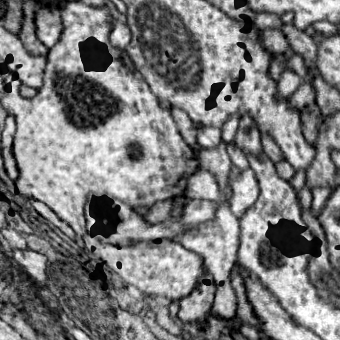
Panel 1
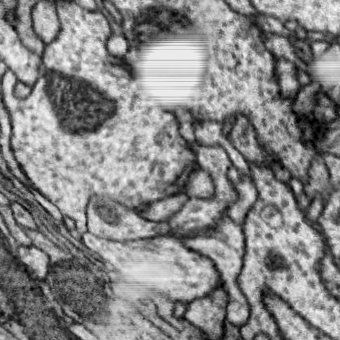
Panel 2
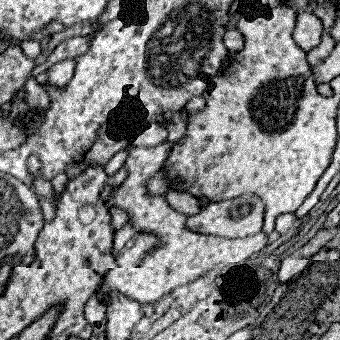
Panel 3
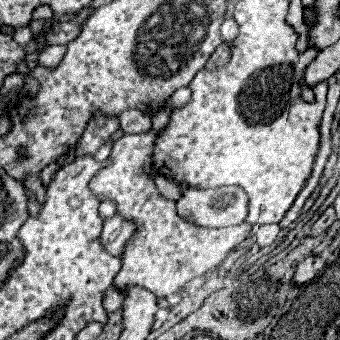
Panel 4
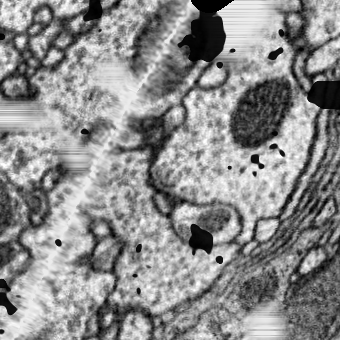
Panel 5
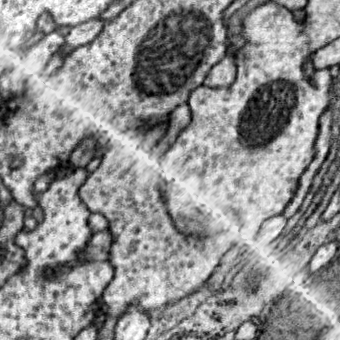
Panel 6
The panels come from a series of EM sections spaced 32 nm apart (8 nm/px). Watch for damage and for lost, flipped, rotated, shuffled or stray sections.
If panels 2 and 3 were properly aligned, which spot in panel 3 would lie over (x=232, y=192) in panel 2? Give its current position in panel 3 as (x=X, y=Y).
(x=124, y=193)

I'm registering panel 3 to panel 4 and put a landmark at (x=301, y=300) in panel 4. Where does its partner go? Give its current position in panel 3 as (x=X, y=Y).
(x=288, y=293)

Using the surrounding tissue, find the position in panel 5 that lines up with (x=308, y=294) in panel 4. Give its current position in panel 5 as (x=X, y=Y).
(x=307, y=289)

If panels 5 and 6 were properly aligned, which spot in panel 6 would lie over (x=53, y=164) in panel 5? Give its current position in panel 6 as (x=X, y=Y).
(x=46, y=166)

